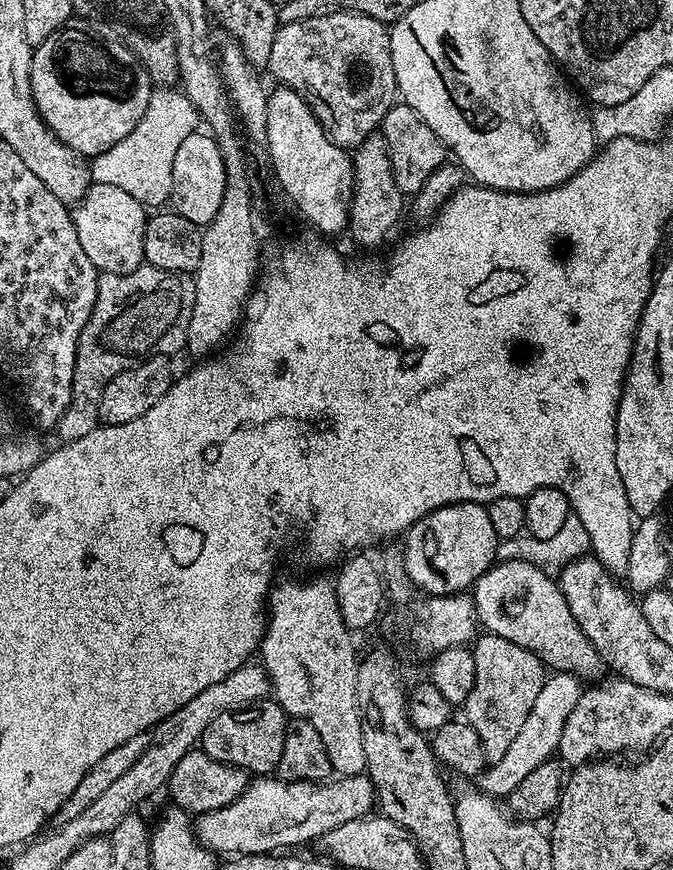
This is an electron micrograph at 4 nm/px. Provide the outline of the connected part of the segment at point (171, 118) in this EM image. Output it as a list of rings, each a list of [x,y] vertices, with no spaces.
[[[160,86],[153,89],[150,102],[147,103],[146,113],[139,119],[134,130],[122,142],[115,143],[110,150],[91,159],[90,170],[93,183],[121,187],[134,198],[138,198],[146,208],[151,208],[151,206],[156,206],[152,208],[160,208],[167,205],[173,190],[172,165],[175,153],[186,137],[199,129],[200,123],[201,118],[197,114],[197,108],[181,89],[172,86]]]

